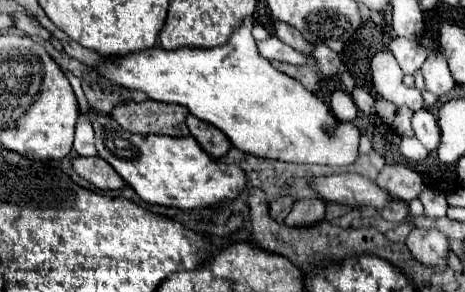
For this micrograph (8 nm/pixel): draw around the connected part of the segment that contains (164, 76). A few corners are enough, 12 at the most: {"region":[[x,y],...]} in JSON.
{"region":[[159,46],[93,70],[253,156],[347,166],[359,130],[257,50]]}

